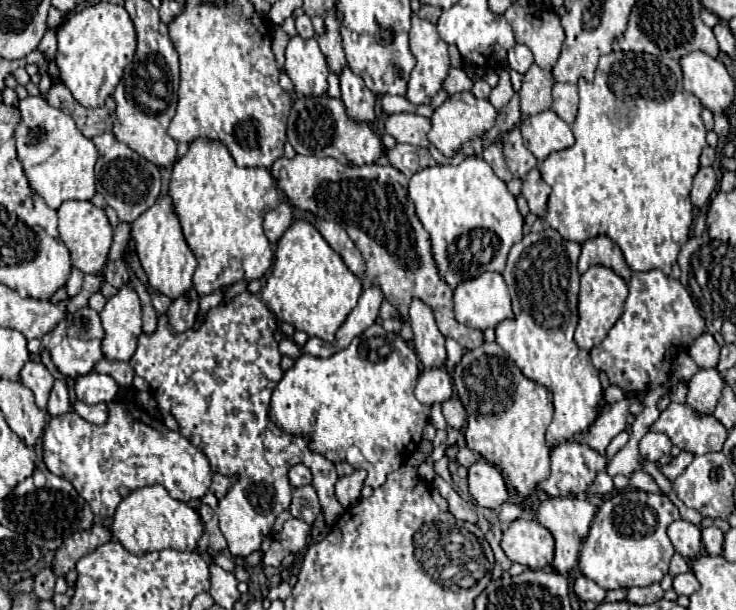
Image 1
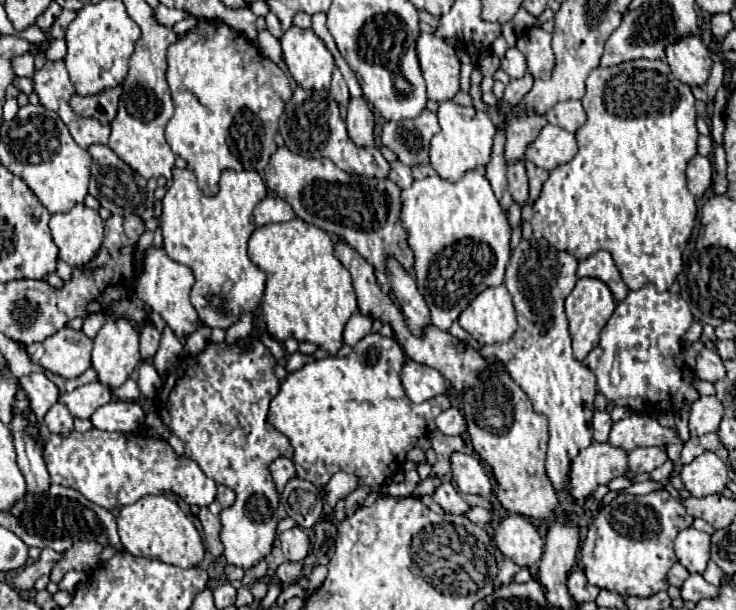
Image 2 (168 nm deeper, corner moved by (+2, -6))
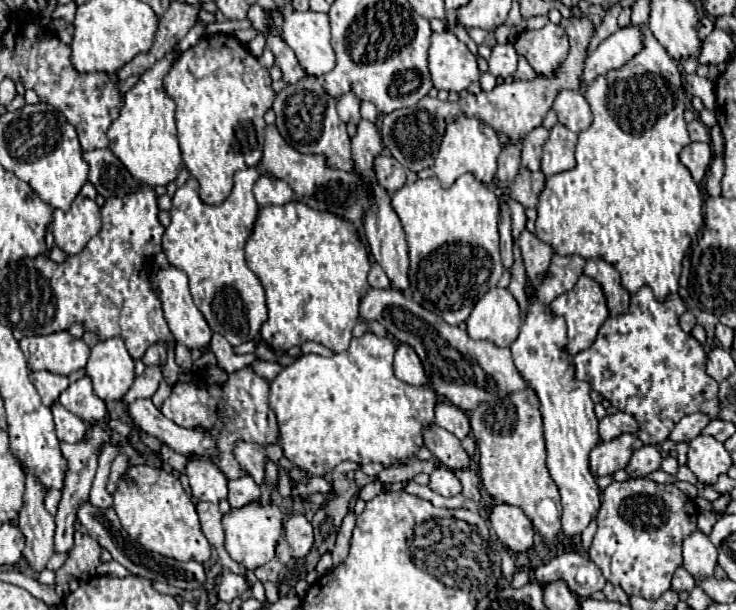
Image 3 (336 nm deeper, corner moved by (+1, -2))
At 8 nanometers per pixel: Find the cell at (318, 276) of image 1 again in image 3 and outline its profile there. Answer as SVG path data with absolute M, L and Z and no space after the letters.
M296 200L284 206L262 208L252 236L246 242L246 262L266 290L268 320L260 330L262 341L270 344L276 352L286 352L308 340L324 344L334 354L346 352L352 340L352 328L358 322L358 302L370 288L366 282L370 270L368 254L352 224L338 220L338 216L330 216L330 212L314 212Z

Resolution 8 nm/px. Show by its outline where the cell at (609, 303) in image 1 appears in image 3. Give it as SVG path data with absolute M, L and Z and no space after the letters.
M584 274L578 278L576 286L570 292L566 292L566 294L562 294L550 302L550 310L552 310L552 314L562 316L568 324L568 352L572 356L592 346L600 326L608 318L608 306L606 306L606 296L602 292L602 286Z

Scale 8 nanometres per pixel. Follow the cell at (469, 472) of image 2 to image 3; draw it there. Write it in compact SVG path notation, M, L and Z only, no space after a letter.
M436 424L426 428L424 446L450 470L470 470L470 456L460 446L460 440L444 428L438 428Z

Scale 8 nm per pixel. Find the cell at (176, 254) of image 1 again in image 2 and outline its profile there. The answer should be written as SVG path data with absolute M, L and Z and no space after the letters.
M151 248L145 258L145 272L137 280L135 296L143 300L153 312L157 312L165 320L165 324L173 328L173 332L177 332L177 336L185 338L193 334L195 330L199 330L201 326L197 312L189 302L189 292L191 292L193 282L195 282L193 272L187 266L171 260L163 248Z

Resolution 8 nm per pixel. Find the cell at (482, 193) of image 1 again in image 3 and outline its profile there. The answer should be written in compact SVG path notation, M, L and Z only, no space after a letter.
M474 174L460 176L450 188L442 188L438 178L416 180L414 184L406 184L392 194L392 208L398 214L408 250L410 250L410 288L412 298L422 304L426 310L442 316L450 326L458 326L468 318L474 304L498 284L504 266L500 258L498 246L498 214L500 202L498 196L488 190L486 184L476 180Z

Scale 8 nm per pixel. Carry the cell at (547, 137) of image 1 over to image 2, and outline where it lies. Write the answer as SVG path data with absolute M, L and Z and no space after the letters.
M547 124L535 142L527 146L525 158L537 164L543 170L553 170L561 164L567 164L577 154L575 134L565 132L561 126Z

